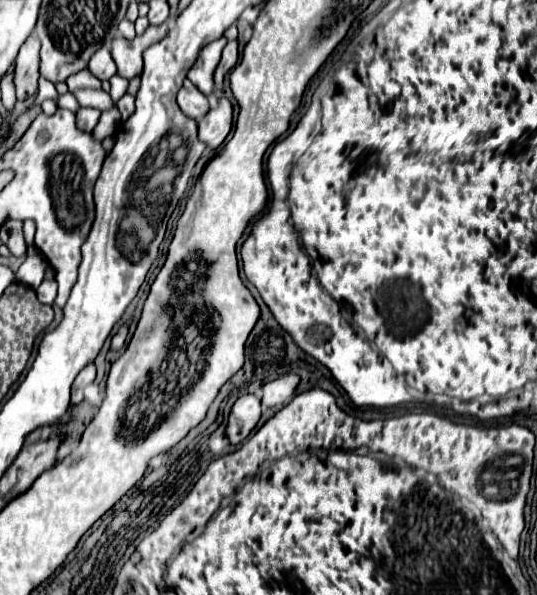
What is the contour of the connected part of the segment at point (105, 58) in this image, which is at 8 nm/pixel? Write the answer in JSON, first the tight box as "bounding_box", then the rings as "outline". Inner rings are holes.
{"bounding_box":[88,47,116,79],"outline":[[[102,47],[102,49],[98,49],[94,55],[92,55],[92,59],[90,59],[90,63],[88,63],[88,69],[98,77],[98,79],[110,79],[114,73],[116,73],[116,63],[114,63],[114,59],[112,59],[112,55],[110,55],[110,49],[108,47]]]}

